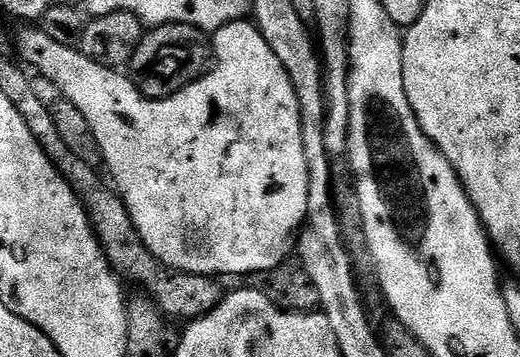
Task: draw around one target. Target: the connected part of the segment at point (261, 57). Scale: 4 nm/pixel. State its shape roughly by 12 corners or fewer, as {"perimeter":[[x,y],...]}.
{"perimeter":[[250,21],[169,99],[41,26],[140,241],[269,273],[308,213],[300,101]]}

